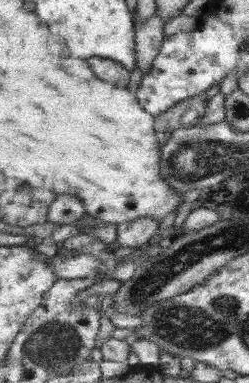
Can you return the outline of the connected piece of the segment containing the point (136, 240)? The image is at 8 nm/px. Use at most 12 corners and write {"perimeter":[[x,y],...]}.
{"perimeter":[[141,216],[116,225],[121,253],[147,247],[159,220]]}

